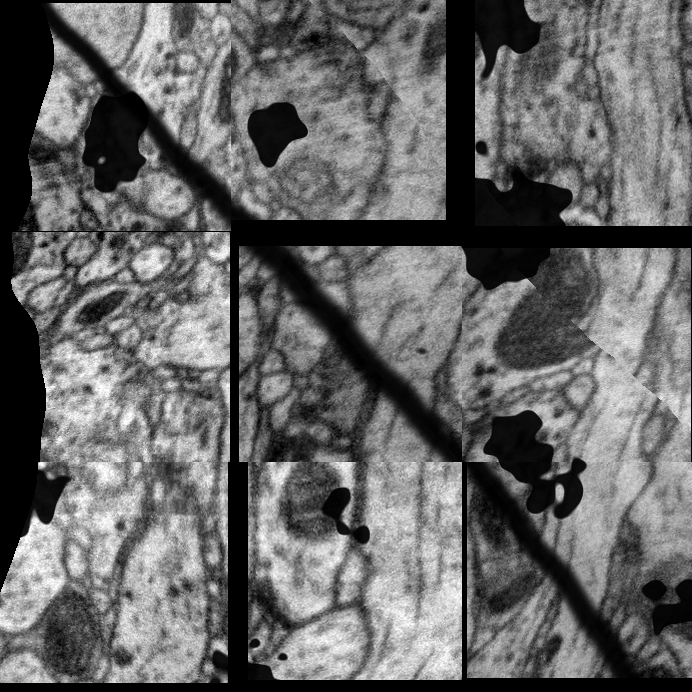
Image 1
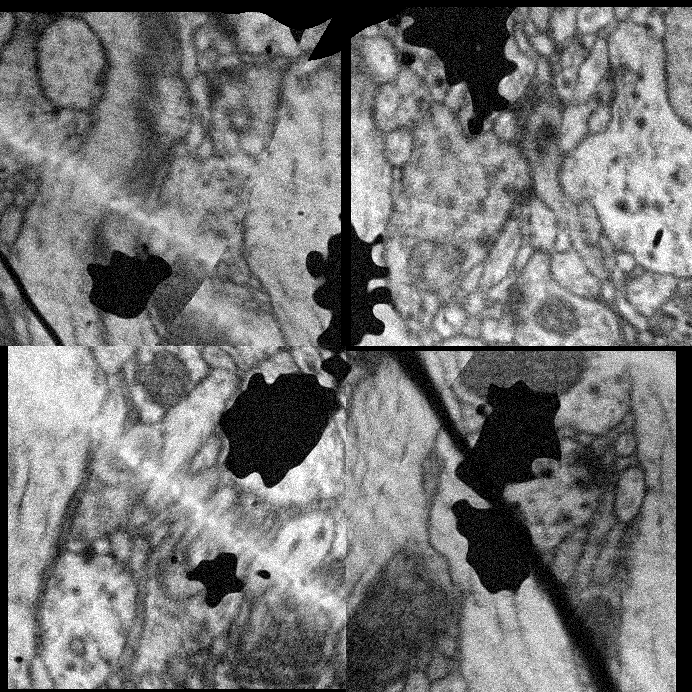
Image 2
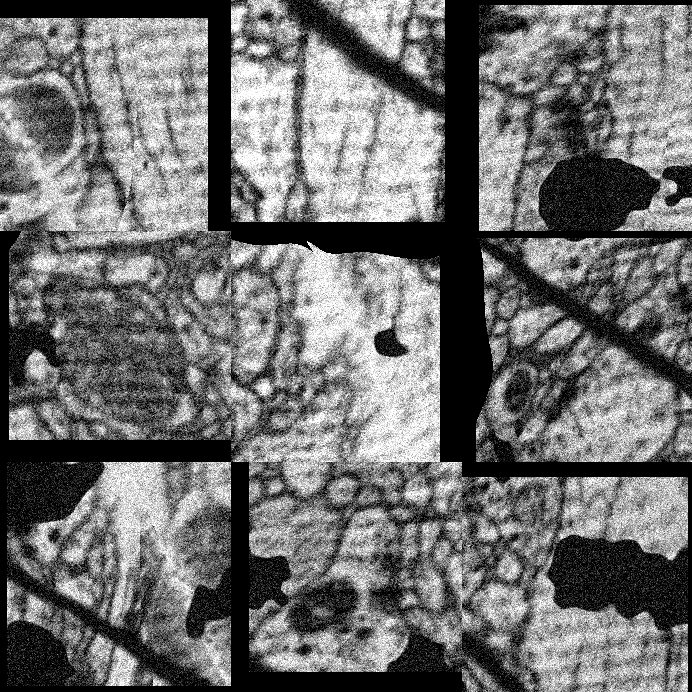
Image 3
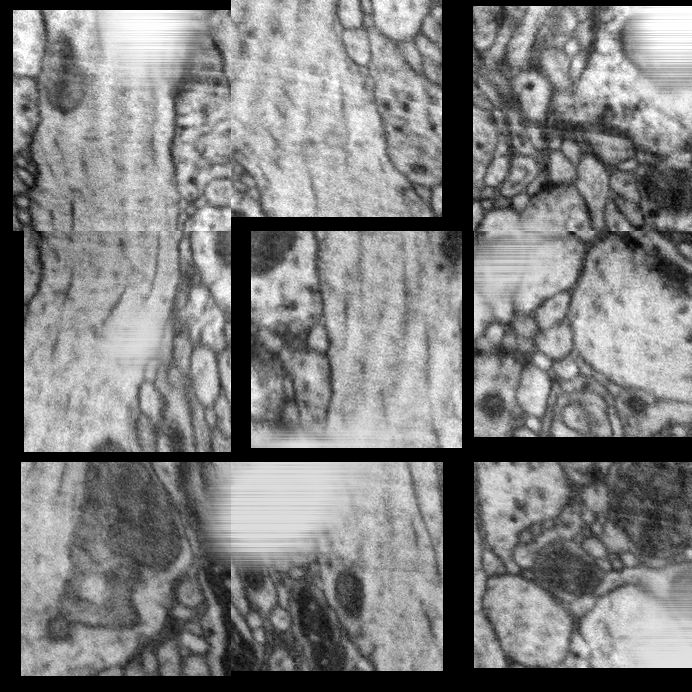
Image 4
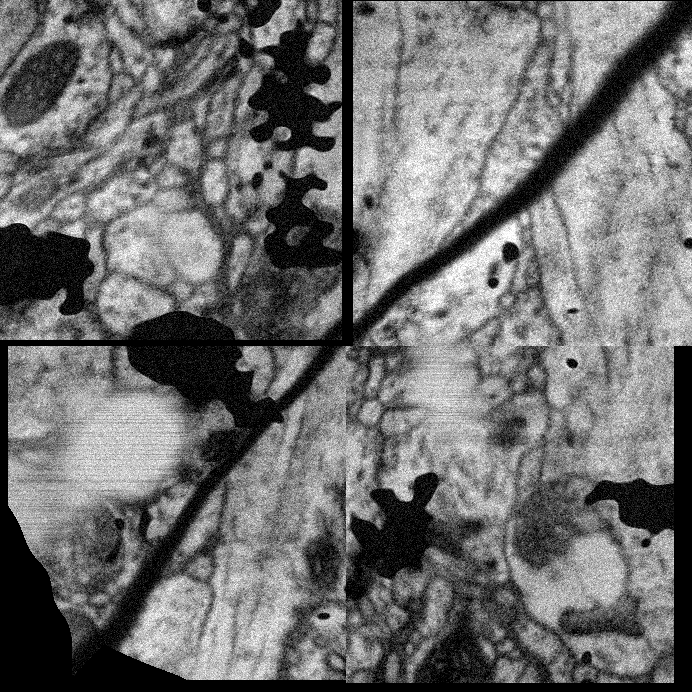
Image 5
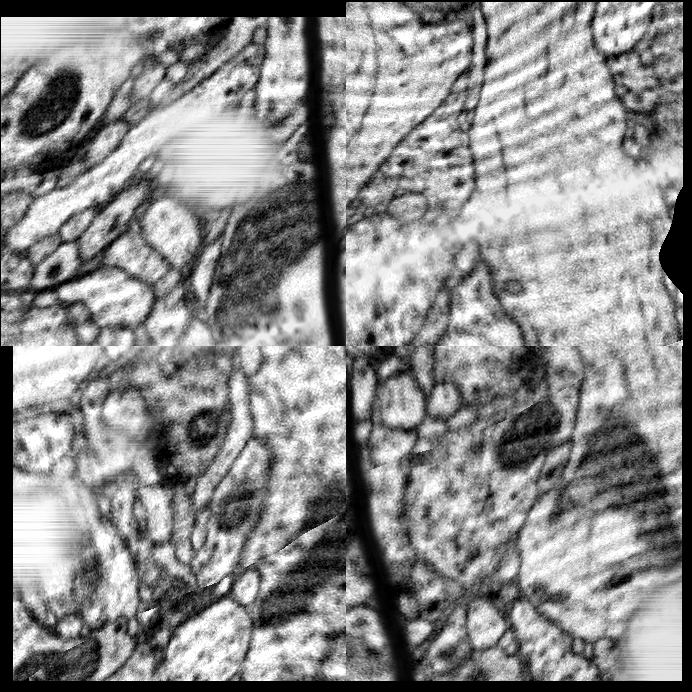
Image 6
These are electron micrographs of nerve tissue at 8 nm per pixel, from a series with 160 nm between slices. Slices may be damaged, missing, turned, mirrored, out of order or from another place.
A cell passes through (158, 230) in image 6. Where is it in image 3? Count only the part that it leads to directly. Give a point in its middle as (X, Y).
(507, 609)

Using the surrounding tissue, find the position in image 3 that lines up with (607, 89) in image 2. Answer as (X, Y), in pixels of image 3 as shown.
(400, 568)

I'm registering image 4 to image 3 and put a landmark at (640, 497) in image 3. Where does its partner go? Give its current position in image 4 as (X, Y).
(296, 150)

